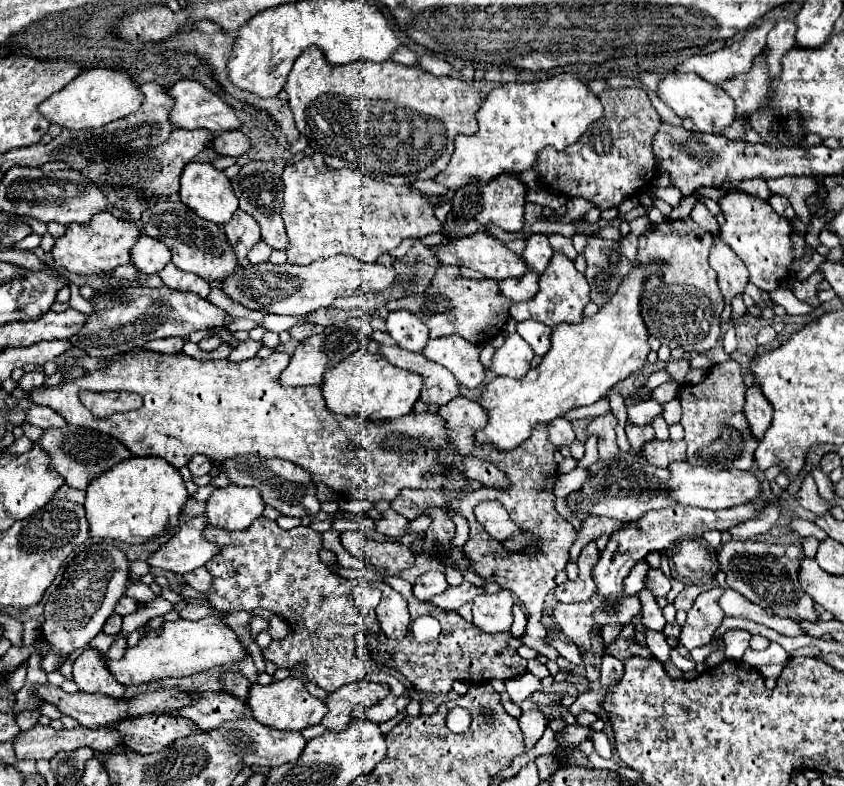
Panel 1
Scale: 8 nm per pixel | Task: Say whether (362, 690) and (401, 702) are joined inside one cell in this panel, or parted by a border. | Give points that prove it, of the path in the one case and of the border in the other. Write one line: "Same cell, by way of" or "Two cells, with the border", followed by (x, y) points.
Two cells, with the border (353, 717), (353, 713), (359, 707), (372, 707), (373, 705), (379, 703), (379, 701), (385, 699), (385, 697), (387, 697), (387, 695), (390, 694)

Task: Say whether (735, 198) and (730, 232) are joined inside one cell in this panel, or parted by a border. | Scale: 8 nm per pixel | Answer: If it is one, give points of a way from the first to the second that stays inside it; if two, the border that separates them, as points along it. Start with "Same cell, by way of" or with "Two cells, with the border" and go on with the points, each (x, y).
Same cell, by way of (734, 215)

